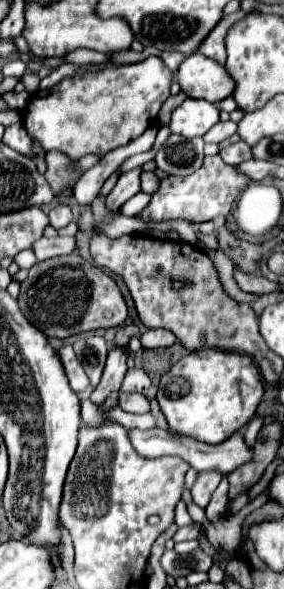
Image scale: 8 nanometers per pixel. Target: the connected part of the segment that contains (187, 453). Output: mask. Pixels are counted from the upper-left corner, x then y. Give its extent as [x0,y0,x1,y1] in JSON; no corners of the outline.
[128,428,254,474]

